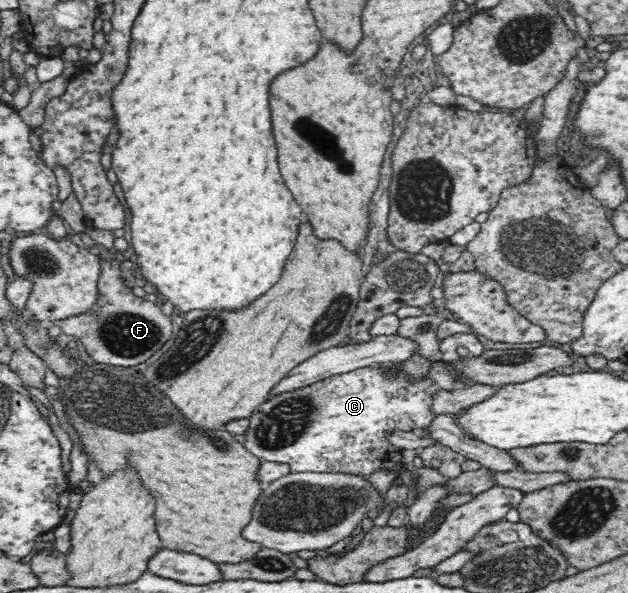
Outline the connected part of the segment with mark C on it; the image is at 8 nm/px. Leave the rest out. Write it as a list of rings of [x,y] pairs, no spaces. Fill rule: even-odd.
[[[374,365],[355,369],[353,372],[336,374],[315,384],[284,392],[270,398],[248,416],[249,426],[243,432],[241,445],[255,455],[257,459],[267,462],[279,462],[289,465],[291,473],[343,473],[368,476],[377,468],[391,470],[401,463],[401,449],[391,445],[385,437],[389,430],[411,431],[431,424],[435,418],[432,412],[431,394],[437,390],[436,383],[429,379],[411,379],[401,375],[381,371]]]

